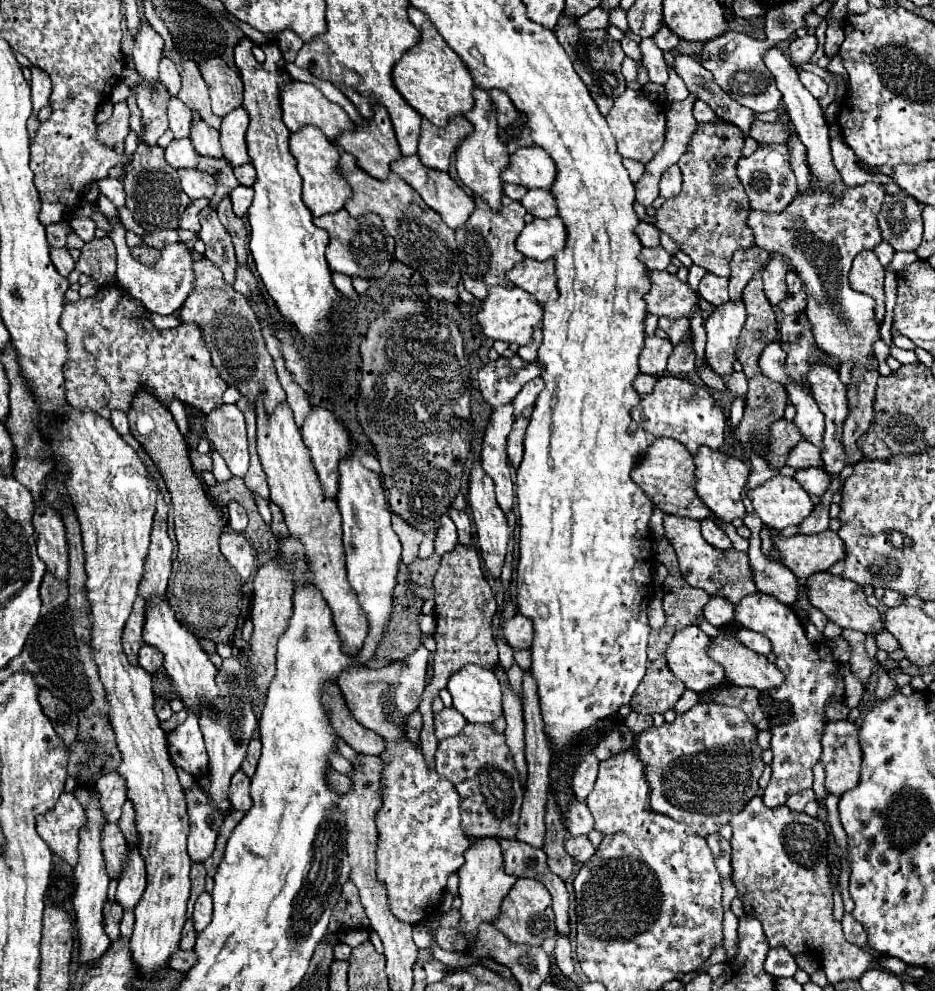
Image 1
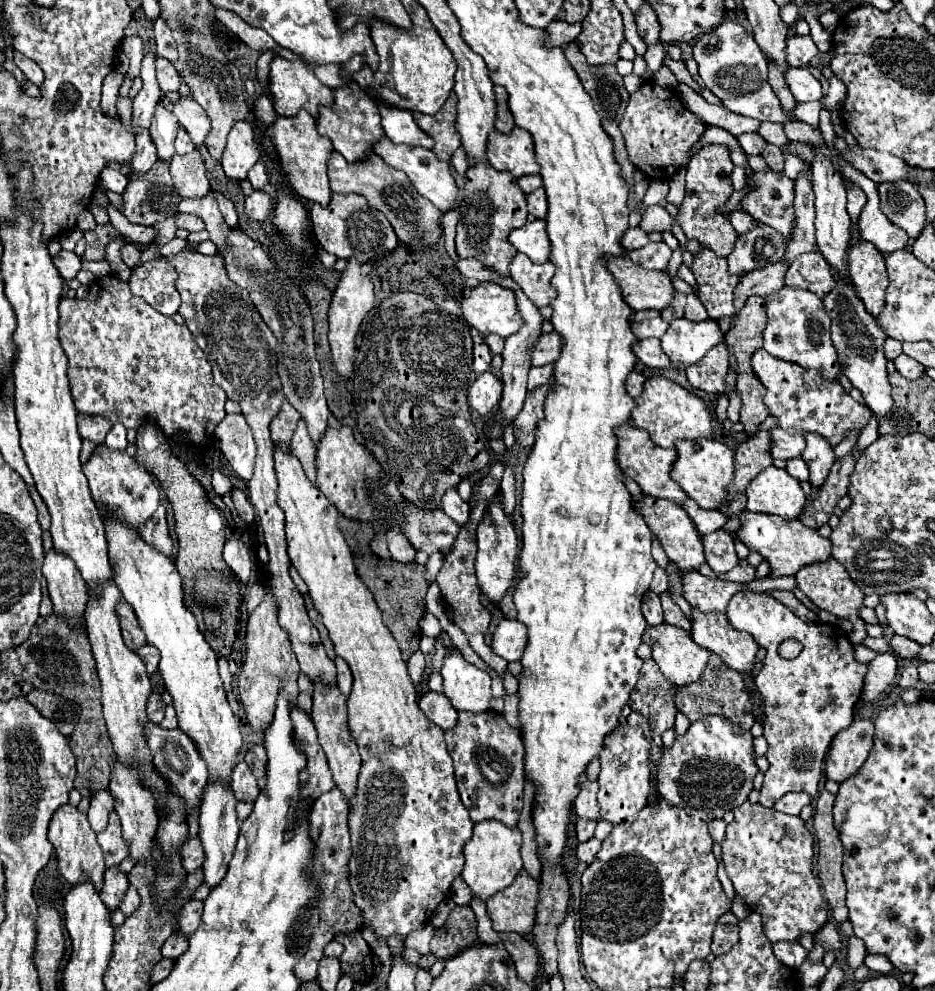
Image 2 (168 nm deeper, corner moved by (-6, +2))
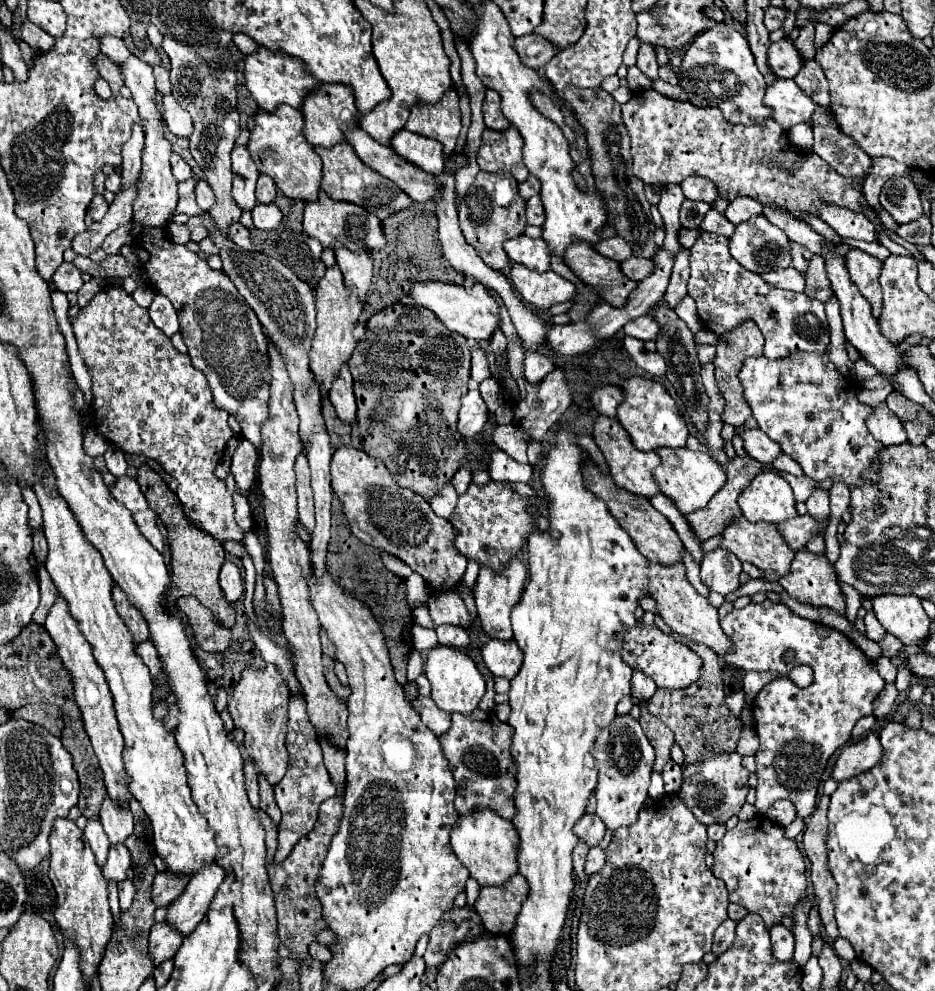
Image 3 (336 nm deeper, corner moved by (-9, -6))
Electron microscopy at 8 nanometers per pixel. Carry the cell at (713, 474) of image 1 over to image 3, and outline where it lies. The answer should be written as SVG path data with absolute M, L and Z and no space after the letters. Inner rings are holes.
M656 448L656 454L662 462L652 472L654 482L666 498L674 500L682 514L704 508L708 500L726 484L726 472L708 452L692 452L688 448Z

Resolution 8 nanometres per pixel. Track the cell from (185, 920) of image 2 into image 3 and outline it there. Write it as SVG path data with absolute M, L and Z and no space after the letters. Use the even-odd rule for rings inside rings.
M166 922L154 924L148 934L148 956L152 958L154 966L160 966L164 960L174 958L182 944L182 936L176 936Z

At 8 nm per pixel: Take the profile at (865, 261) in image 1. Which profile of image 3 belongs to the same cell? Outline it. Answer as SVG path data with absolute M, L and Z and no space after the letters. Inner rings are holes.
M852 248L844 256L844 262L846 262L846 268L848 268L852 282L858 286L858 290L870 302L872 316L878 318L880 312L882 312L882 288L880 288L880 282L878 282L882 262L874 256L858 250L858 248Z

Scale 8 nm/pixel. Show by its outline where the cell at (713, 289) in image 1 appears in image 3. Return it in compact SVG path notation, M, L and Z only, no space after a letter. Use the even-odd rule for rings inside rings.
M700 232L690 252L688 294L696 300L698 316L706 330L722 336L746 320L754 320L764 336L764 356L770 360L780 360L796 350L826 352L830 330L822 302L808 298L806 294L774 288L764 282L760 274L740 268L728 252L726 236Z

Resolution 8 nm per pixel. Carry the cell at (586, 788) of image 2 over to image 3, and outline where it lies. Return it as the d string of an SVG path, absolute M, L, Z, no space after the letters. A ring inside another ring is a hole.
M584 814L584 816L580 818L580 822L576 822L576 826L574 826L574 834L576 834L582 842L586 842L588 848L598 846L600 840L604 838L604 832L606 832L604 822L602 822L596 814Z

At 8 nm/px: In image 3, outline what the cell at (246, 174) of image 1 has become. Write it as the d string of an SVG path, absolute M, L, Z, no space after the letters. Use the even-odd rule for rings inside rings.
M260 174L260 178L258 178L256 198L258 198L260 204L270 204L276 198L276 186L274 186L274 182L268 176L264 176L264 174Z

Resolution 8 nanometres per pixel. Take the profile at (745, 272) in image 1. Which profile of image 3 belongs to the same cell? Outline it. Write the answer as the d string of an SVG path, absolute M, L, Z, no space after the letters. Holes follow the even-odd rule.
M764 214L754 216L754 218L738 224L736 232L728 240L730 240L730 254L732 254L732 258L736 258L738 264L742 264L746 270L752 270L756 274L766 274L766 272L772 272L772 270L788 268L792 264L792 256L790 256L792 242Z

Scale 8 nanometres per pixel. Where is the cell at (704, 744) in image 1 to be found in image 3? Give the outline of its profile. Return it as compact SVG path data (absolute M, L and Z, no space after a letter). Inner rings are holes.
M708 754L702 764L688 764L682 766L684 770L684 784L680 788L682 800L694 812L696 820L710 826L710 824L726 824L728 818L736 816L746 802L748 794L748 770L742 768L742 756L732 754Z

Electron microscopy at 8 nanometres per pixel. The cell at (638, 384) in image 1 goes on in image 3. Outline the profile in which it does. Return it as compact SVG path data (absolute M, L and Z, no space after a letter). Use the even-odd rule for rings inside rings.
M602 386L590 394L590 404L598 414L616 418L616 408L622 402L622 390L616 386Z

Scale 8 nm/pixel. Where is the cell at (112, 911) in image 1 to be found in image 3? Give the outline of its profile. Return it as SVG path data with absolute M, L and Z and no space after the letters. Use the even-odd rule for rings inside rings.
M124 844L110 846L108 860L102 868L102 874L108 882L120 882L126 880L126 870L130 868L130 852Z

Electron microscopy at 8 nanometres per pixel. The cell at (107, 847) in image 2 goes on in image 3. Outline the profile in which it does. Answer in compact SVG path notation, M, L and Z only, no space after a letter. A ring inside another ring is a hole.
M108 794L102 800L100 806L100 822L104 826L104 832L108 834L112 844L126 842L126 838L132 834L134 824L132 824L132 812L128 810L126 804L116 804Z

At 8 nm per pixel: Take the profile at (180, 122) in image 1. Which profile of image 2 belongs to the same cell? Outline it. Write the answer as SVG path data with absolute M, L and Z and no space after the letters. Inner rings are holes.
M179 128L179 134L177 134L177 140L175 140L175 148L177 148L177 154L187 154L187 152L195 150L195 144L191 142L189 134L185 132L185 128Z

